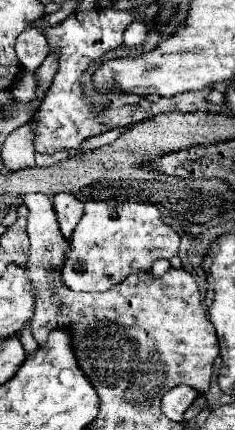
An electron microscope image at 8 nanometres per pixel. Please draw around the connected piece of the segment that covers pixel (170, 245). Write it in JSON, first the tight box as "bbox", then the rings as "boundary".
{"bbox":[60,200,180,292],"boundary":[[[94,200],[84,204],[84,216],[66,240],[70,252],[60,272],[62,282],[74,292],[106,292],[114,284],[120,284],[130,272],[150,270],[158,258],[170,260],[178,254],[180,244],[180,236],[162,224],[162,216],[152,204],[124,202],[120,206],[108,206],[106,202]]]}

